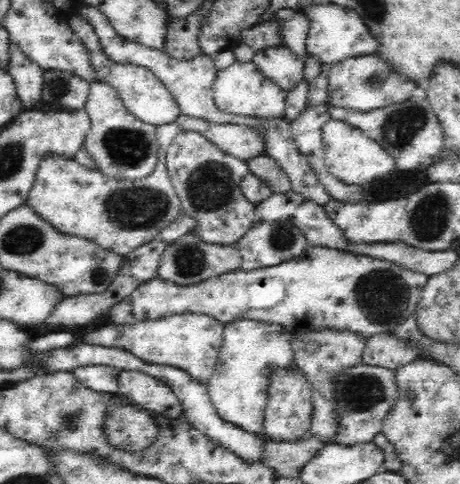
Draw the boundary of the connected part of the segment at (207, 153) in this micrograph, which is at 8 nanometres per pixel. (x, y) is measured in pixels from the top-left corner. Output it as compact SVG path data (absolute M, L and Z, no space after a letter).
M182 129L167 146L165 167L167 177L179 196L180 208L192 217L194 231L202 238L234 243L252 223L262 219L263 208L260 208L260 204L251 202L240 188L242 178L249 171L246 163L241 158L222 152L200 133Z

